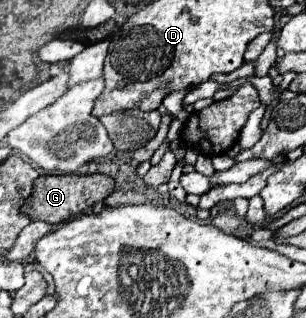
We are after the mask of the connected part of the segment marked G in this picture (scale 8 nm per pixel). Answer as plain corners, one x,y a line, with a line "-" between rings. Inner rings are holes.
40,175
34,183
32,195
20,207
20,213
30,219
42,219
44,223
58,225
80,213
86,213
88,205
104,201
112,191
112,177
108,175

